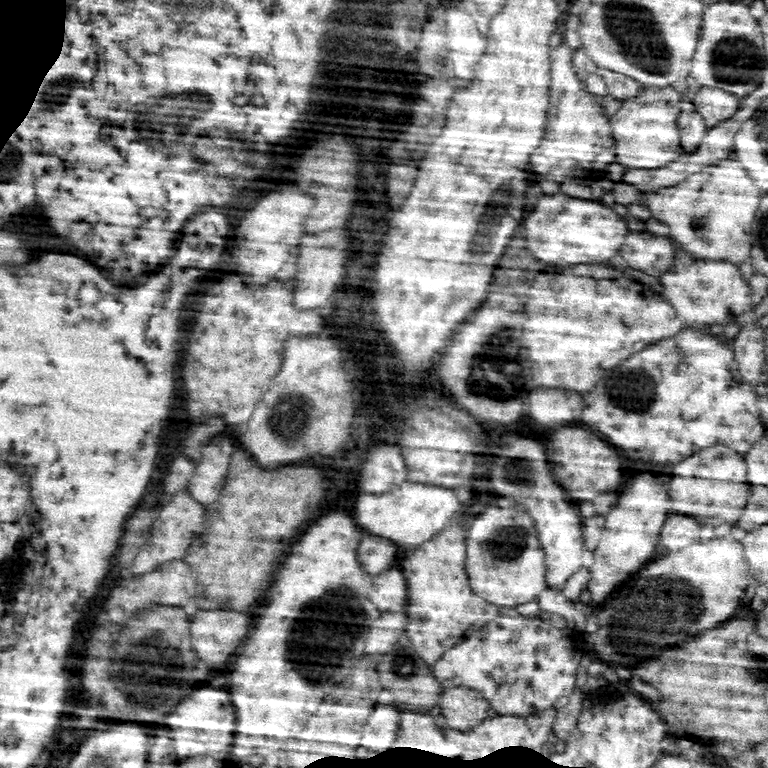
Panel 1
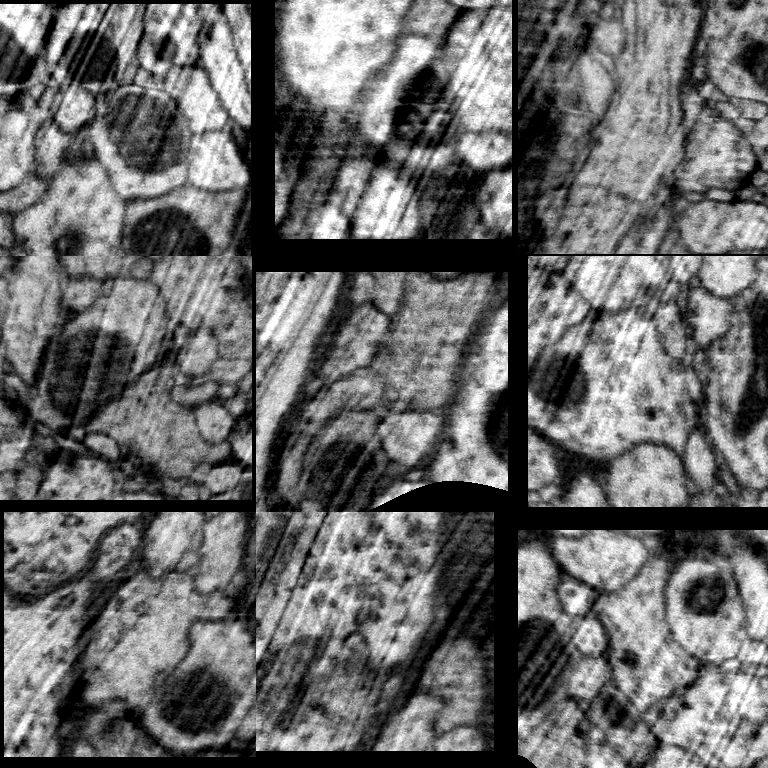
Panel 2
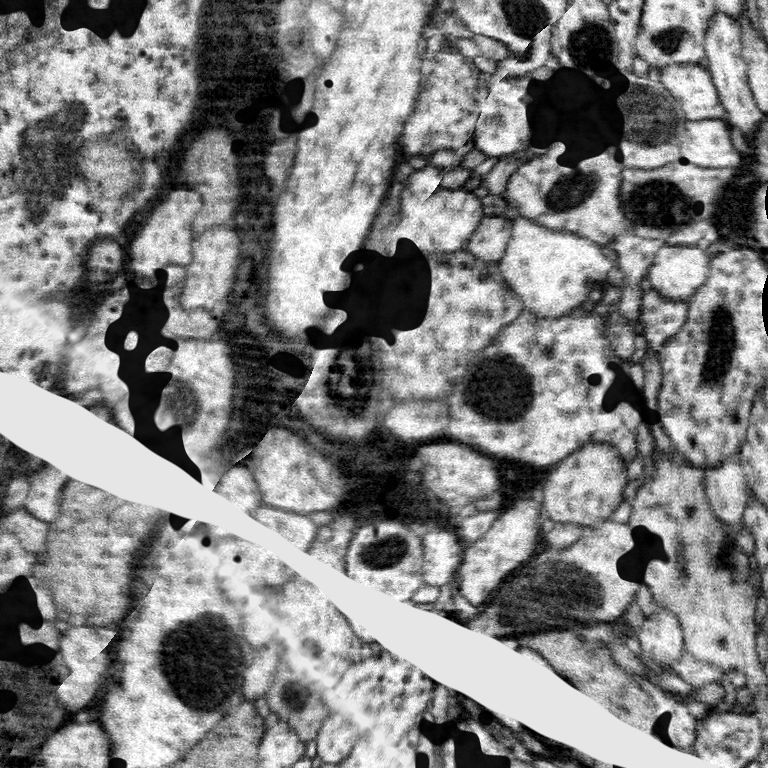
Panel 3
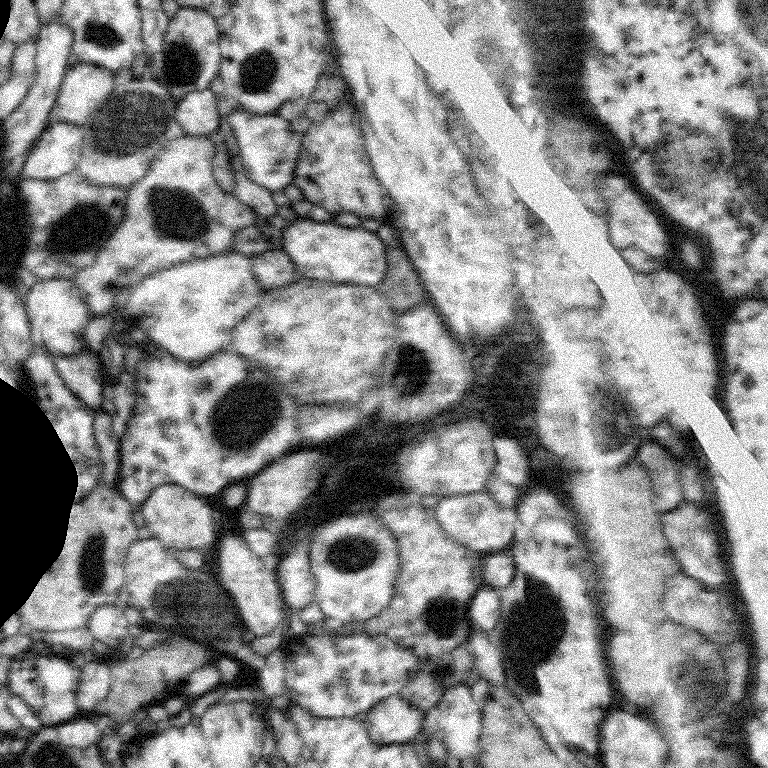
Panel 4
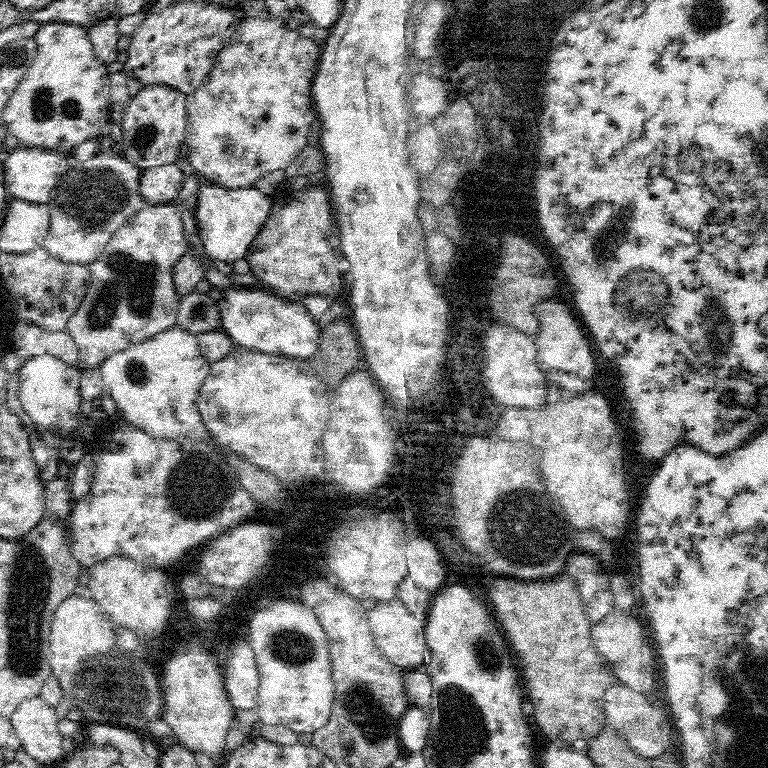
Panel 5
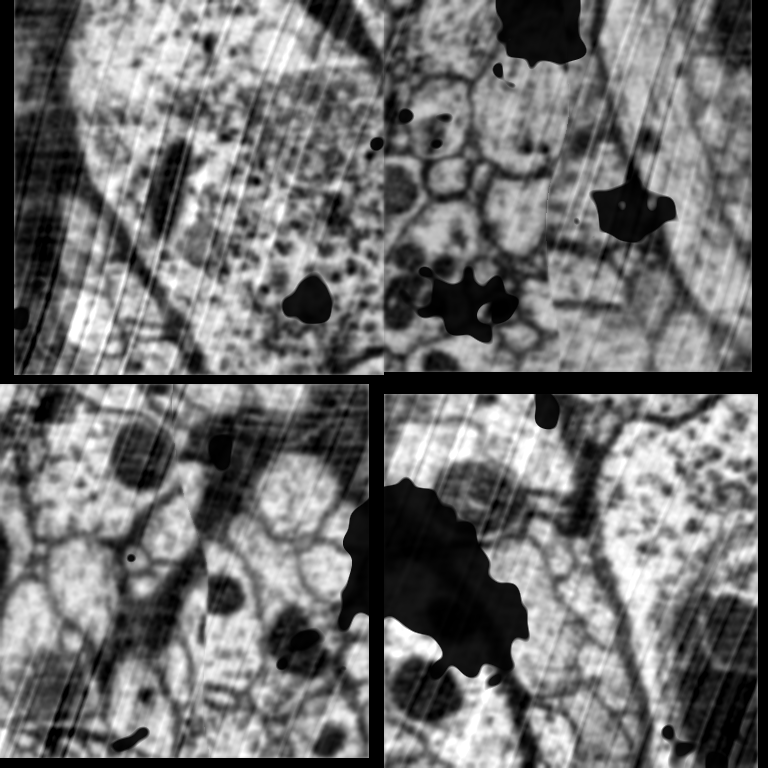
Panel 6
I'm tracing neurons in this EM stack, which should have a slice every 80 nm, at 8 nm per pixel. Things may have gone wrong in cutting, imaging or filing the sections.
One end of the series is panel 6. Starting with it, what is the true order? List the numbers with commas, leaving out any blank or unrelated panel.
6, 5, 4, 3, 2, 1

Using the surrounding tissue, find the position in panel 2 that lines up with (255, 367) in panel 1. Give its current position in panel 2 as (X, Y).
(155, 655)

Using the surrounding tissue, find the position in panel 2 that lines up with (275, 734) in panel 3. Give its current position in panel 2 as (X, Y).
(599, 745)

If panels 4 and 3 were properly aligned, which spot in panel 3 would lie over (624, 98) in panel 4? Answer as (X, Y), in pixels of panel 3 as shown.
(164, 105)

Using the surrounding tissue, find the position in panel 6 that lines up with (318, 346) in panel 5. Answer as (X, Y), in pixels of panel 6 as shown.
(634, 294)

